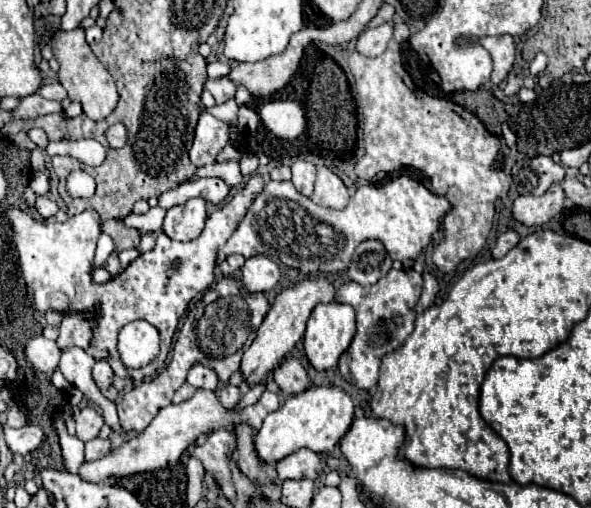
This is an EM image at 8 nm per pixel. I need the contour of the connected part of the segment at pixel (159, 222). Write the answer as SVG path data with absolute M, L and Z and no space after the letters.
M151 207L145 215L129 215L129 217L125 217L123 221L125 221L125 225L129 225L129 227L135 227L137 231L141 231L141 233L157 233L157 231L161 231L161 227L163 227L163 221L165 221L165 209L161 209L161 207Z

